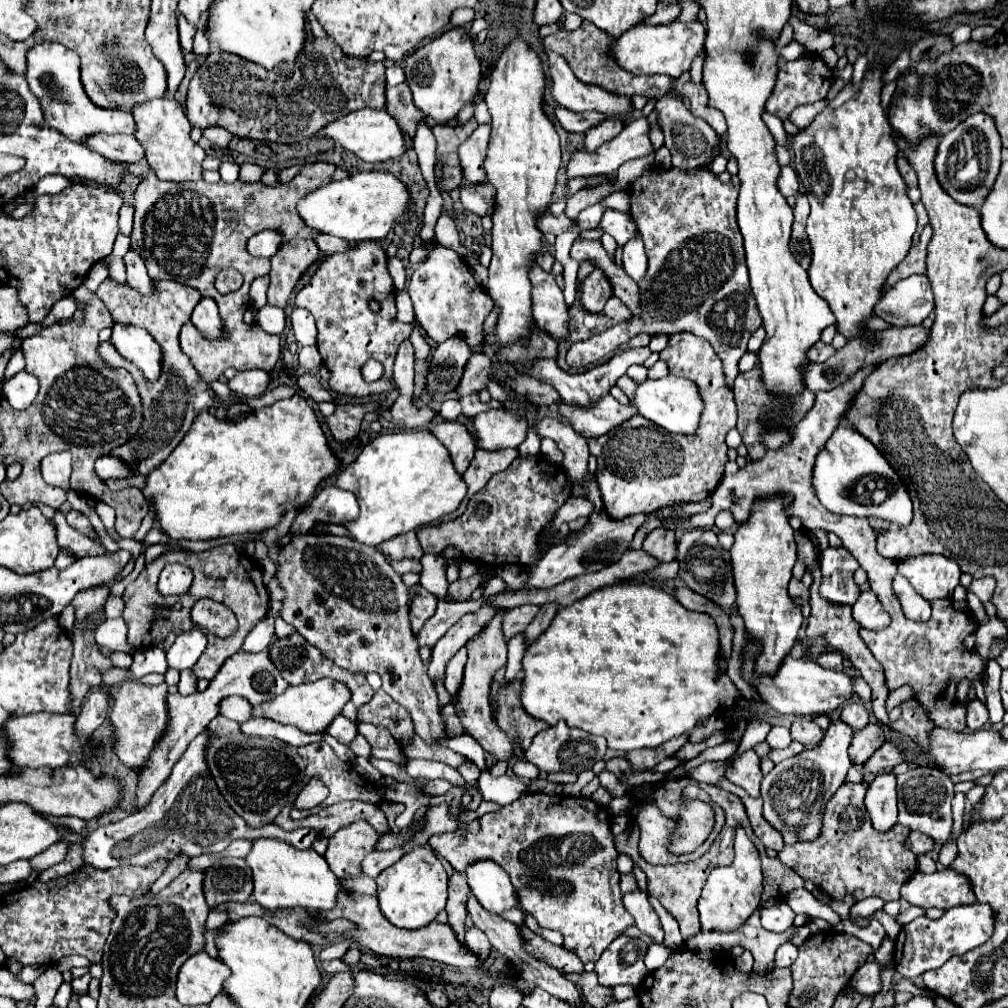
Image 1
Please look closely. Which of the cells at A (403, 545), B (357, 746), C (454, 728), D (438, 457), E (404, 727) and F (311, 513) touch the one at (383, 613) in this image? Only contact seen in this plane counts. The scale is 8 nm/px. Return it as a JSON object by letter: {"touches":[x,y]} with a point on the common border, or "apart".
{"A":{"touches":[383,554]},"B":"apart","C":{"touches":[444,723]},"D":{"touches":[363,544]},"E":{"touches":[401,706]},"F":{"touches":[301,534]}}

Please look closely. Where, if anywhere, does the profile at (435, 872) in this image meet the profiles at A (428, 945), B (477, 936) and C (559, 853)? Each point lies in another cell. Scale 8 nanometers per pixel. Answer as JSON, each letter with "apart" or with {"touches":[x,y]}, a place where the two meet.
{"A":{"touches":[395,924]},"B":"apart","C":{"touches":[433,849]}}

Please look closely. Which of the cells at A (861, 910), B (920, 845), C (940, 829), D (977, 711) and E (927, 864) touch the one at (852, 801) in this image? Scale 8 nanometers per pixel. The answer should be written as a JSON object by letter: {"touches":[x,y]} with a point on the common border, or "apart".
{"A":{"touches":[872,896]},"B":{"touches":[908,845]},"C":{"touches":[904,825]},"D":"apart","E":{"touches":[917,863]}}

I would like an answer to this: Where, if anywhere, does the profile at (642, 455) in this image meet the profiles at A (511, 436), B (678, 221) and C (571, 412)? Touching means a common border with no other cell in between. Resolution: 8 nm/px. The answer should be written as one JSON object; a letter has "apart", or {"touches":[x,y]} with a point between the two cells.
{"A":"apart","B":{"touches":[711,348]},"C":{"touches":[613,427]}}

